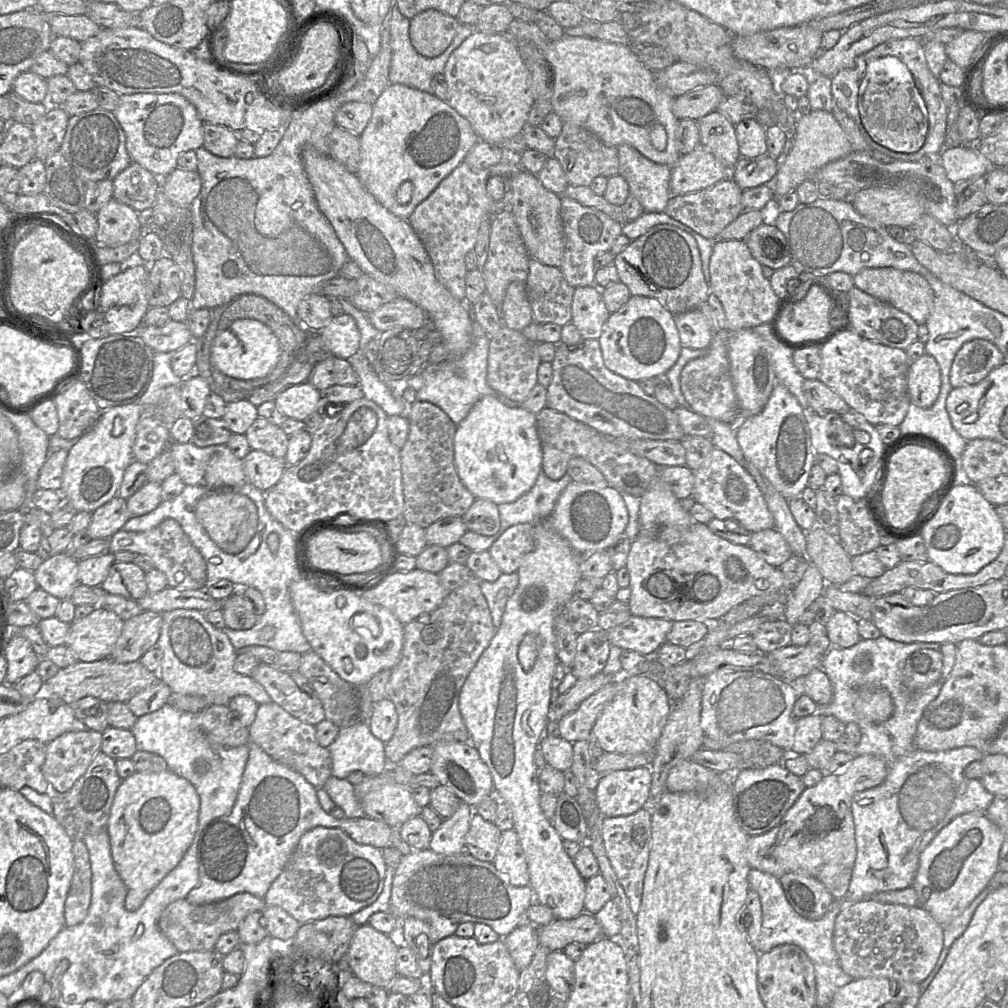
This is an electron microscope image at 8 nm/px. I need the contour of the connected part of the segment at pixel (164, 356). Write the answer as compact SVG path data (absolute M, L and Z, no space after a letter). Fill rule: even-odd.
M155 352L153 356L153 376L148 389L142 395L138 403L148 405L156 399L161 389L171 385L180 385L183 378L176 376L171 368L171 354L166 352Z

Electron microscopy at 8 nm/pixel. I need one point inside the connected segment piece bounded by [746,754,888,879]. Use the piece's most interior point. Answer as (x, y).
(816, 836)

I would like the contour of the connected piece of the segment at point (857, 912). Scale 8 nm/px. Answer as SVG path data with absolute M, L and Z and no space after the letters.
M864 899L845 907L836 917L833 945L842 970L854 979L886 977L920 984L933 970L943 945L943 926L920 906L904 906Z

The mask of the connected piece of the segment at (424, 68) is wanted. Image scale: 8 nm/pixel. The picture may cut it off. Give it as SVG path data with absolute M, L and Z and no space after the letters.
M396 5L389 10L390 14L390 47L391 61L389 67L389 83L403 84L429 94L434 94L432 88L432 78L436 74L443 73L445 64L451 53L457 49L461 43L470 36L475 30L474 25L460 24L456 35L446 50L437 57L426 58L420 55L412 46L409 37L410 19L401 14Z

